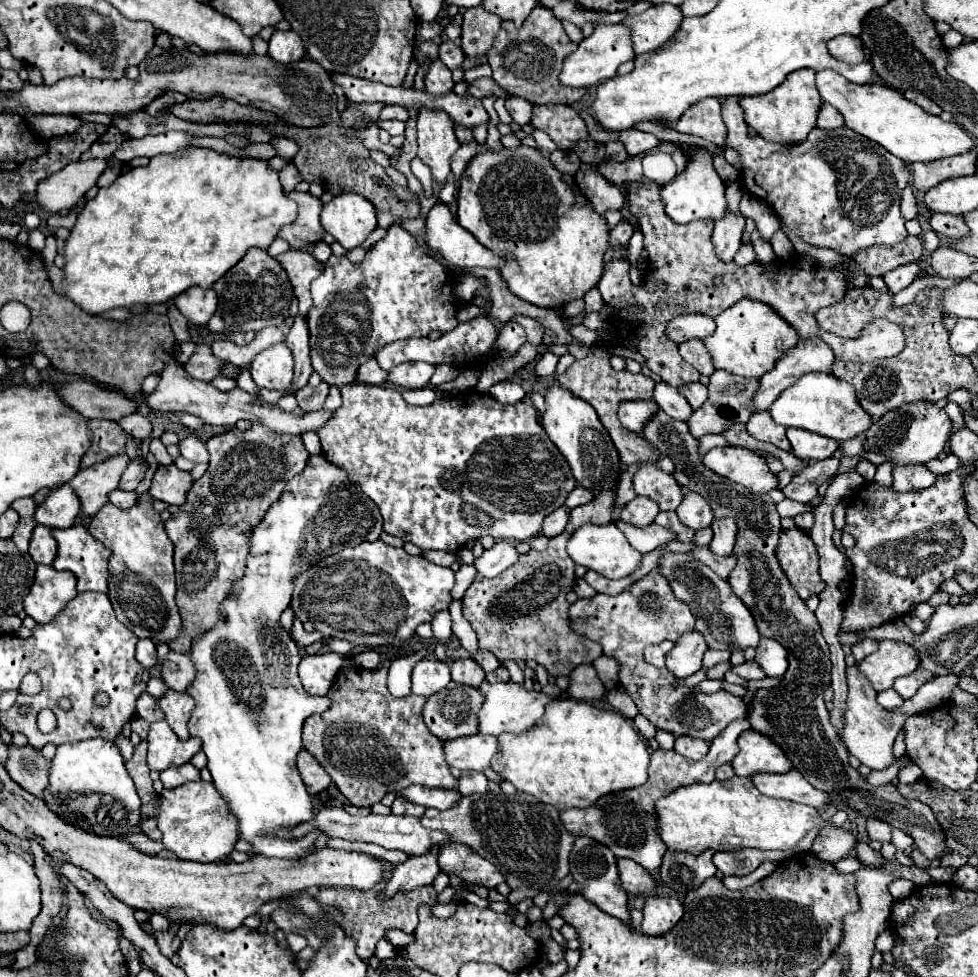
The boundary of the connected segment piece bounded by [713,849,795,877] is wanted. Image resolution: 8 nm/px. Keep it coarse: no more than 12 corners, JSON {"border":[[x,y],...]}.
{"border":[[739,849],[715,853],[725,875],[747,875],[763,861],[779,861],[795,851]]}

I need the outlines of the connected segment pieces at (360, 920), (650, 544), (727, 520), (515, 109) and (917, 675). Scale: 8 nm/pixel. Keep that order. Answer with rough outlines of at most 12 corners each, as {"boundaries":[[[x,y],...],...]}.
{"boundaries":[[[432,885],[379,903],[377,889],[323,887],[315,897],[343,913],[369,959],[387,929],[415,933],[417,907],[437,903]],[[651,523],[647,527],[615,525],[625,533],[639,553],[665,545],[675,539],[669,529]],[[731,517],[713,519],[711,551],[729,555],[737,525]],[[519,96],[506,99],[505,107],[515,123],[531,121],[533,105]],[[925,669],[899,677],[895,689],[903,699],[911,699],[933,673]]]}

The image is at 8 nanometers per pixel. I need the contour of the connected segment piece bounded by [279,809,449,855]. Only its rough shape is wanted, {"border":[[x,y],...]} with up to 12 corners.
{"border":[[319,809],[315,819],[279,831],[377,843],[407,855],[429,853],[449,841],[409,815],[353,817],[345,809]]}

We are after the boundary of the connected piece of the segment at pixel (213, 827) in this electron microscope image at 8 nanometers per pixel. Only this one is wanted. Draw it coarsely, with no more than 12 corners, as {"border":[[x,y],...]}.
{"border":[[213,783],[161,793],[159,831],[177,859],[215,863],[239,831]]}

